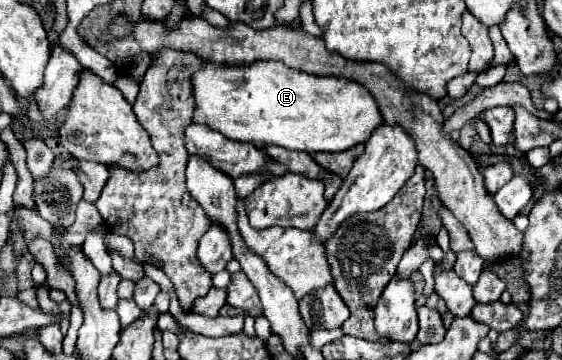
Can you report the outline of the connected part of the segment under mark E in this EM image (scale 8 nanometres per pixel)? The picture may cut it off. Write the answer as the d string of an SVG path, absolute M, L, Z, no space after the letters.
M208 61L204 69L194 73L192 87L196 97L192 119L194 123L204 123L228 139L246 141L258 149L264 149L266 145L278 145L290 151L340 153L358 143L366 143L374 129L384 123L378 111L378 103L374 103L374 97L366 93L362 85L352 83L350 79L314 77L310 73L300 73L280 61L256 61L244 67L214 65Z

